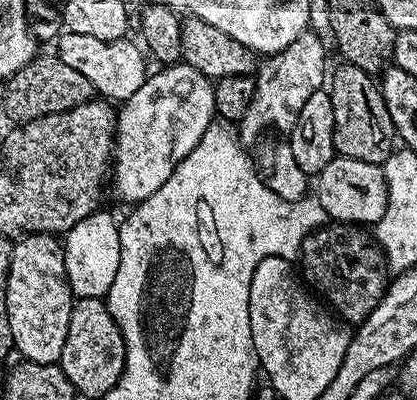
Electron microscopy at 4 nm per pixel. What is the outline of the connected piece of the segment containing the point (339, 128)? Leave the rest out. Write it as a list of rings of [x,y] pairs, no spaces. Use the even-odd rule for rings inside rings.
[[[341,63],[337,70],[332,70],[327,81],[327,92],[331,99],[331,111],[335,114],[335,147],[334,154],[347,159],[359,159],[363,163],[383,166],[386,159],[395,151],[395,130],[391,123],[391,115],[387,111],[387,103],[381,94],[381,86],[374,74],[363,71],[348,63]]]

